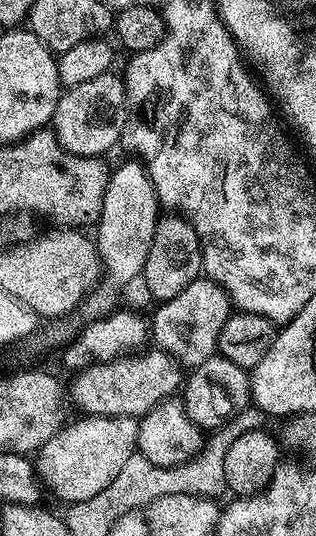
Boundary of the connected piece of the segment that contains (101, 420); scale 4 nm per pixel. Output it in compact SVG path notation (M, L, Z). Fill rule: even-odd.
M80 416L80 421L72 420L64 425L49 443L45 443L37 450L37 456L33 464L40 482L47 485L63 500L63 503L74 503L93 499L97 491L105 491L113 479L117 479L117 471L121 471L122 465L137 453L137 435L139 434L139 422L134 417L92 417Z

